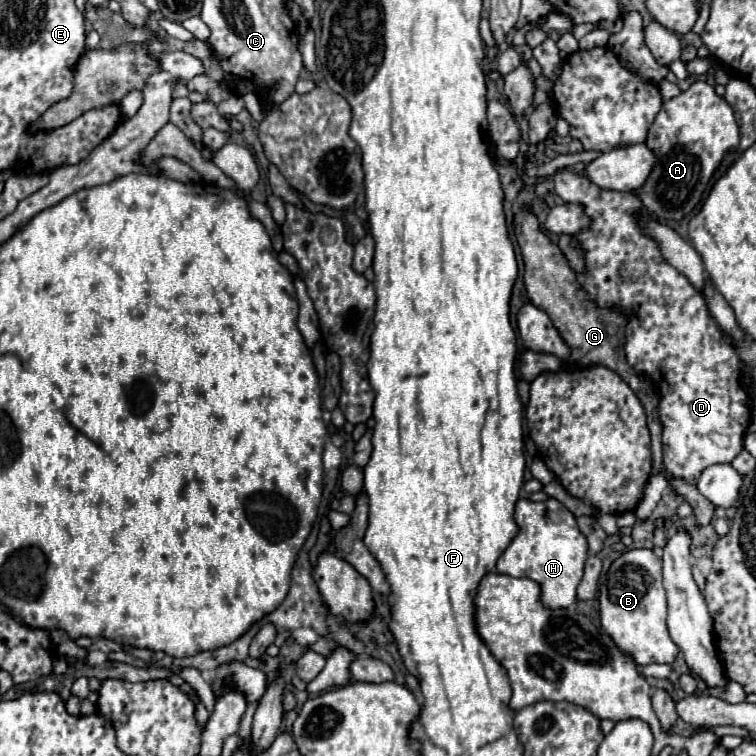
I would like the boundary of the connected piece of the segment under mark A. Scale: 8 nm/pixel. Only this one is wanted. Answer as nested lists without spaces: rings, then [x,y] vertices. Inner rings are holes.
[[[693,82],[679,96],[663,102],[645,144],[655,152],[655,164],[639,190],[639,198],[645,210],[659,222],[679,222],[701,210],[709,180],[719,170],[723,158],[739,146],[739,128],[733,110],[715,94],[713,86]]]

